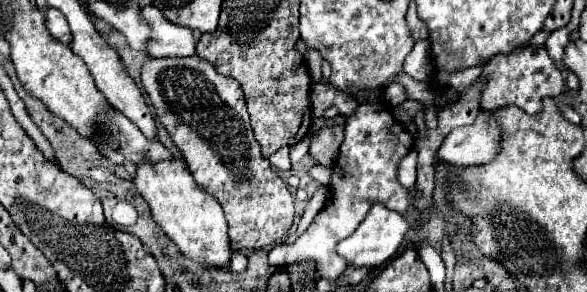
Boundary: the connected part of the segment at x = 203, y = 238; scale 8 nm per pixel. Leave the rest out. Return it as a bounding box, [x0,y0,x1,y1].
[132,157,232,267]

